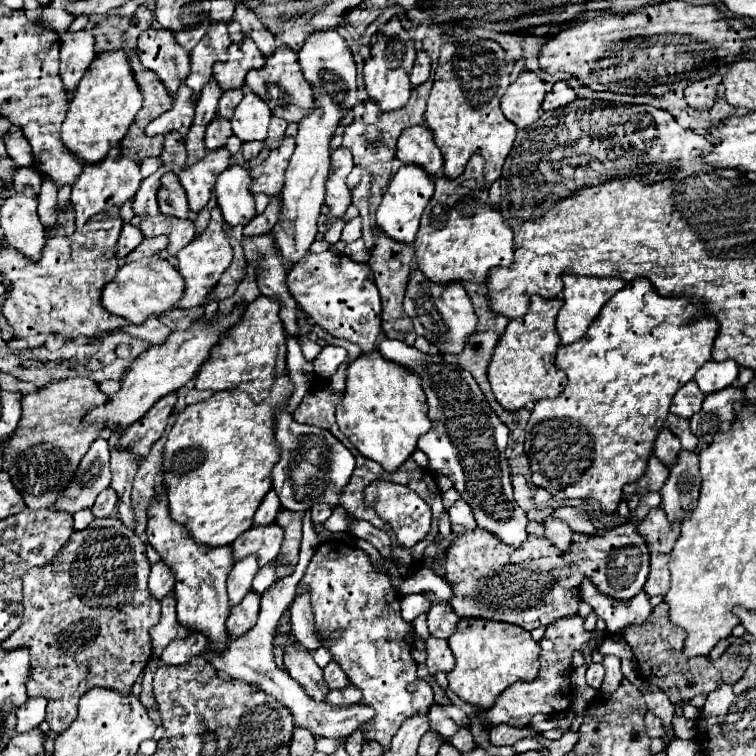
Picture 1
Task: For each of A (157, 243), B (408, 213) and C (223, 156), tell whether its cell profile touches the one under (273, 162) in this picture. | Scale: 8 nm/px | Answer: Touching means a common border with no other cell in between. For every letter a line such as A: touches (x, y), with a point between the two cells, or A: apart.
A: apart
B: apart
C: apart

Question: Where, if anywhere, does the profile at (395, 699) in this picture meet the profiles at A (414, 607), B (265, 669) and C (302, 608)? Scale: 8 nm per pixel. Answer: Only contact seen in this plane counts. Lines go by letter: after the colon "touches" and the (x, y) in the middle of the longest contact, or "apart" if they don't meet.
A: touches (400, 612)
B: touches (306, 569)
C: touches (313, 614)

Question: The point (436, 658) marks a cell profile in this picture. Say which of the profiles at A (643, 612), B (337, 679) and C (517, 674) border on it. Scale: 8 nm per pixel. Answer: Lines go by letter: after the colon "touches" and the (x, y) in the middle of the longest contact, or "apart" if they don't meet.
A: apart
B: apart
C: touches (453, 655)

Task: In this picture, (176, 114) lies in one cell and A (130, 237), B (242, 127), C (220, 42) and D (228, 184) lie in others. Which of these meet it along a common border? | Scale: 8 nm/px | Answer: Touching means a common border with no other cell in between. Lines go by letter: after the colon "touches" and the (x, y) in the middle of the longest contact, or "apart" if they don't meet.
A: apart
B: apart
C: touches (189, 89)
D: apart

